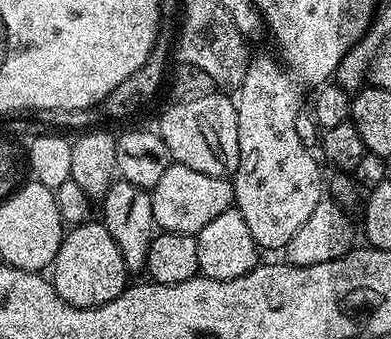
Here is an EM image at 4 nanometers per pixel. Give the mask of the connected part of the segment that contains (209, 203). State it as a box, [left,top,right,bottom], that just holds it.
[150,163,234,235]

